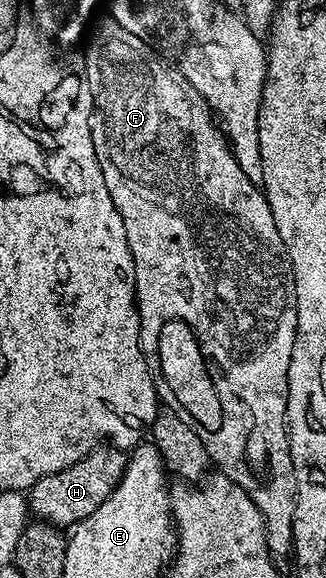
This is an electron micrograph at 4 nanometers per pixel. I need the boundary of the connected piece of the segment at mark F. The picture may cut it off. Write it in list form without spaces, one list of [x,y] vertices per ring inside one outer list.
[[[105,16],[105,19],[98,24],[93,30],[93,35],[89,38],[89,47],[84,47],[85,55],[85,79],[91,88],[91,96],[93,97],[93,143],[95,144],[95,156],[99,160],[99,168],[103,168],[103,184],[107,184],[107,192],[111,192],[111,200],[115,200],[115,208],[119,208],[119,216],[123,216],[123,228],[127,228],[127,244],[131,248],[131,256],[135,264],[135,288],[137,289],[137,315],[141,321],[141,351],[145,354],[147,360],[147,368],[153,377],[153,383],[157,389],[158,399],[162,403],[165,402],[172,413],[179,416],[179,420],[183,420],[183,424],[187,424],[187,428],[191,428],[191,432],[195,432],[195,436],[199,436],[199,440],[203,440],[203,448],[207,448],[209,453],[210,463],[220,473],[239,488],[243,488],[249,493],[249,499],[255,504],[255,508],[259,508],[259,512],[265,521],[265,531],[267,532],[267,548],[274,559],[282,560],[281,558],[289,558],[293,553],[293,517],[295,516],[295,504],[297,503],[297,481],[295,480],[295,468],[291,460],[291,448],[289,447],[289,423],[285,417],[287,412],[287,400],[289,399],[289,369],[291,368],[291,348],[295,344],[295,336],[297,335],[297,301],[295,300],[295,280],[293,279],[293,269],[291,268],[291,260],[287,248],[283,244],[283,236],[279,236],[279,228],[275,228],[275,216],[271,212],[271,208],[265,199],[264,189],[258,183],[252,182],[251,179],[243,172],[243,168],[239,168],[239,164],[235,164],[235,156],[231,152],[229,142],[225,139],[221,132],[220,125],[215,121],[215,115],[209,109],[208,104],[203,100],[203,96],[199,96],[199,92],[195,92],[195,88],[191,88],[191,84],[187,84],[187,80],[175,69],[162,55],[158,54],[149,43],[143,41],[139,36],[135,36],[131,32],[127,32],[127,28],[123,28],[123,24],[113,21],[112,17]]]

